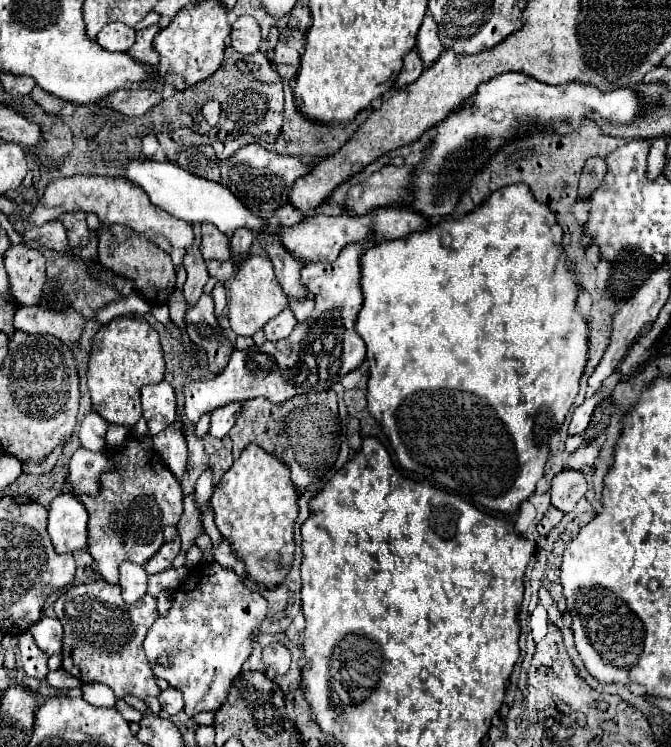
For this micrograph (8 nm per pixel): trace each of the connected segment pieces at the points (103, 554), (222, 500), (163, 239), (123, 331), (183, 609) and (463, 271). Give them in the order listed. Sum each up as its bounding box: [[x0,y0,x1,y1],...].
[[83,437,183,583],[211,445,299,589],[29,175,195,267],[87,317,165,427],[143,563,267,715],[355,183,587,513]]

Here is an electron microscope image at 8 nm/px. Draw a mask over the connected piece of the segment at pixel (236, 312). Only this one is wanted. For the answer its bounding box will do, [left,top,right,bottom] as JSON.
[229,257,287,335]

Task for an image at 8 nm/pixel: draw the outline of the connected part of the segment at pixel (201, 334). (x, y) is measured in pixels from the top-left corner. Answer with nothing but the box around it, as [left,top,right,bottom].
[185,295,235,375]

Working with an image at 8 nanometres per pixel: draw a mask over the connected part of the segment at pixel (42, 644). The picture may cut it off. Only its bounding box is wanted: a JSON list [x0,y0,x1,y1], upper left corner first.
[31,617,63,655]

